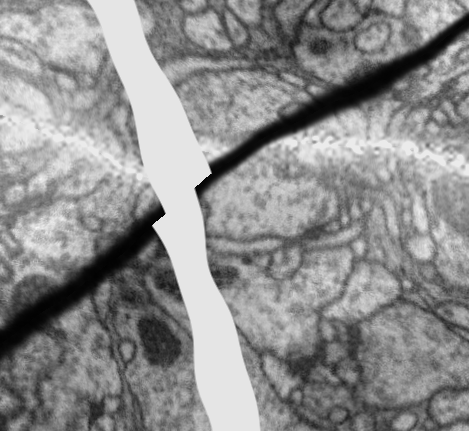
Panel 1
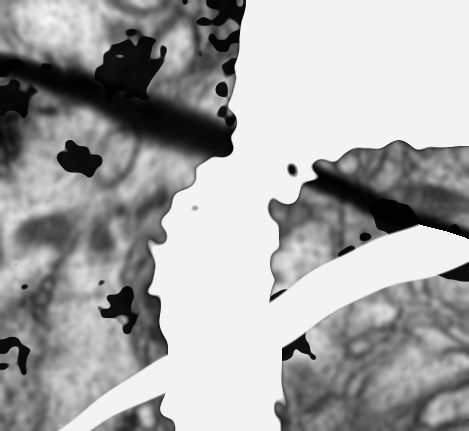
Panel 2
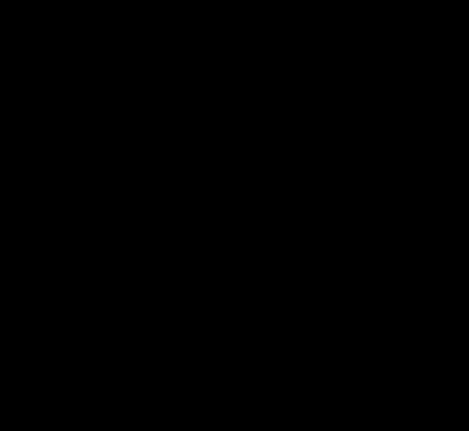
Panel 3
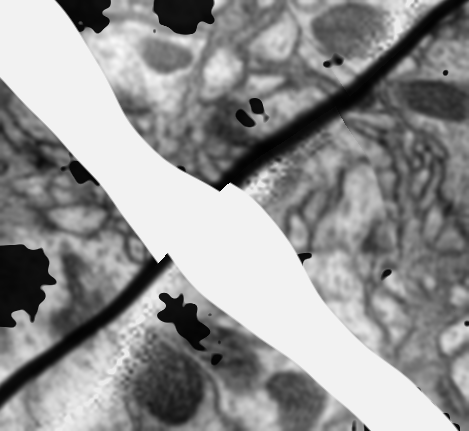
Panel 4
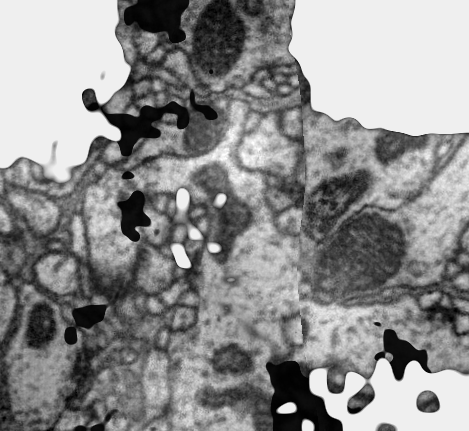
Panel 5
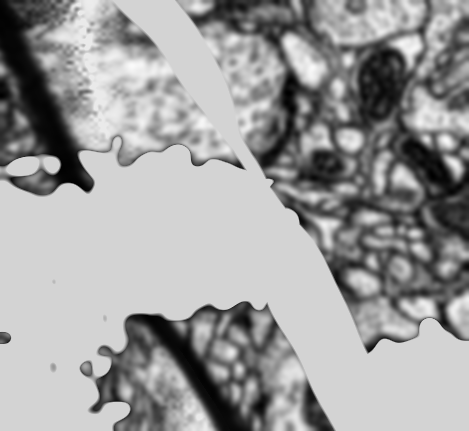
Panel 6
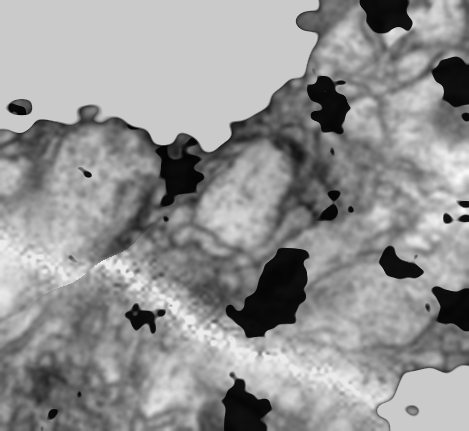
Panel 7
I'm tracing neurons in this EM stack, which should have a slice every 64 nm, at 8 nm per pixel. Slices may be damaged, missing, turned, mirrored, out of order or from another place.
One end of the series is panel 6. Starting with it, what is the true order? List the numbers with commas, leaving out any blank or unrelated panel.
6, 7, 1, 2, 5, 4

